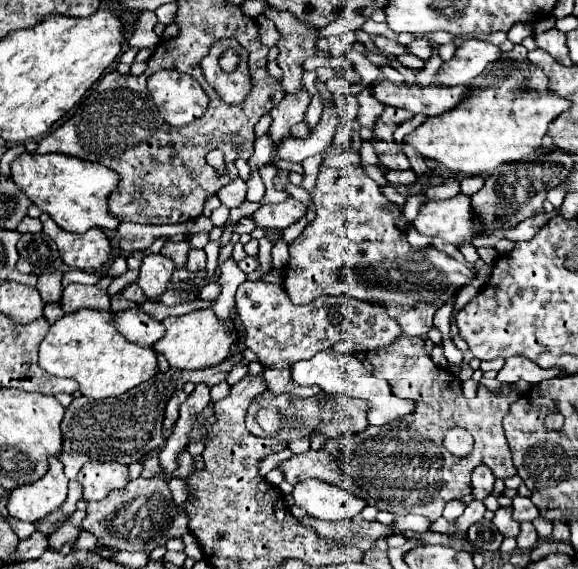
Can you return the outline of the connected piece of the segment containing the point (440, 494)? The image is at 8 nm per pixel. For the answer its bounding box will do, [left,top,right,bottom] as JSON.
[278,337,520,521]

